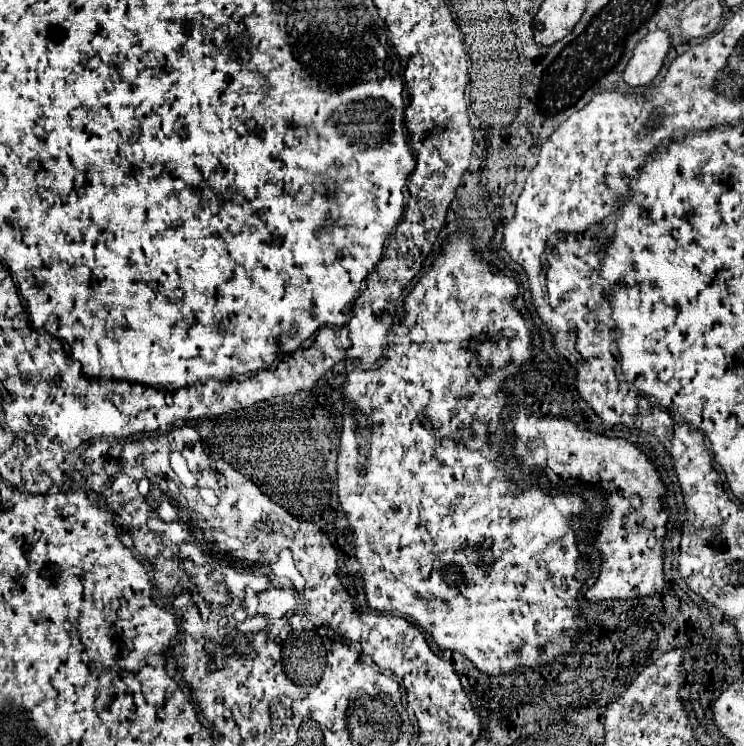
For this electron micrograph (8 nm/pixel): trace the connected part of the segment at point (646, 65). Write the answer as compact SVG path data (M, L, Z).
M656 30L644 36L638 42L632 60L624 70L624 82L630 86L650 84L658 76L664 58L670 52L670 42L672 40L668 30Z

